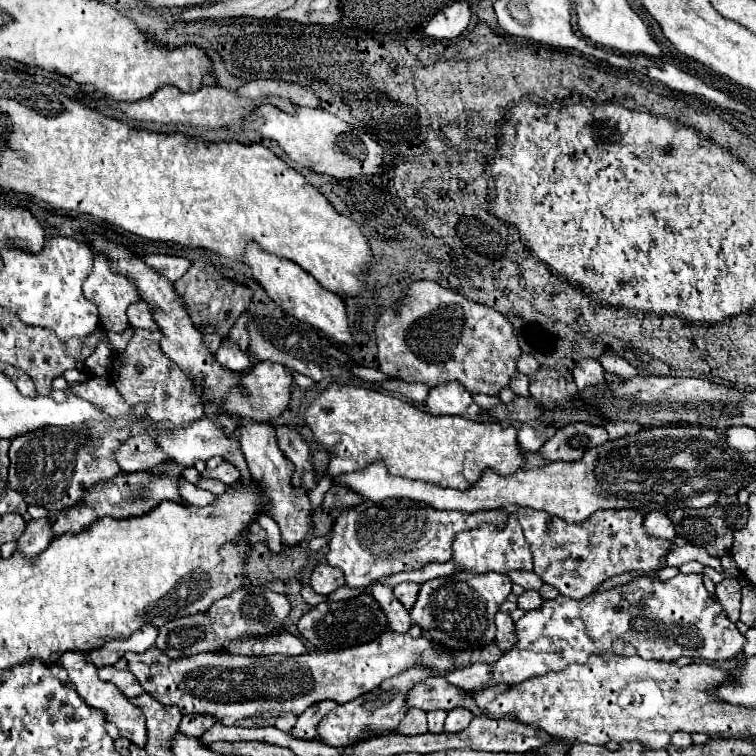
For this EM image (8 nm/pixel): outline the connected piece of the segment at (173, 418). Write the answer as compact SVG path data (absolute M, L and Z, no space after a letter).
M135 329L125 351L113 357L115 361L109 372L110 379L127 405L131 407L139 403L145 405L147 409L145 417L171 421L173 427L183 427L205 415L201 395L199 389L195 387L195 381L189 379L187 373L183 373L173 361L169 361L161 353L159 339L161 339L159 331Z

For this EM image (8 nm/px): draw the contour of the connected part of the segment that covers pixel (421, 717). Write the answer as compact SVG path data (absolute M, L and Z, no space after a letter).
M411 709L403 723L399 725L401 735L421 735L427 731L427 719L423 709Z

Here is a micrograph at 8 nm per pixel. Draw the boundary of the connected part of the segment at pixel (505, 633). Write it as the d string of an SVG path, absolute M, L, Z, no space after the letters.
M499 611L495 615L495 623L497 623L497 635L495 635L495 643L501 651L509 651L515 647L517 643L517 633L515 633L515 625L509 617L509 613Z

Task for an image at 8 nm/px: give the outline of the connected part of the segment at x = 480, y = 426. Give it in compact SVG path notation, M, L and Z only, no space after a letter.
M329 385L327 391L309 407L307 425L317 441L333 449L329 469L311 491L313 507L321 505L333 479L341 473L361 471L375 461L385 461L387 471L409 479L423 479L441 487L469 489L479 481L485 469L501 475L513 475L525 465L525 453L517 443L517 427L507 429L501 423L481 423L461 417L433 417L427 411L409 405L397 397L355 385Z

